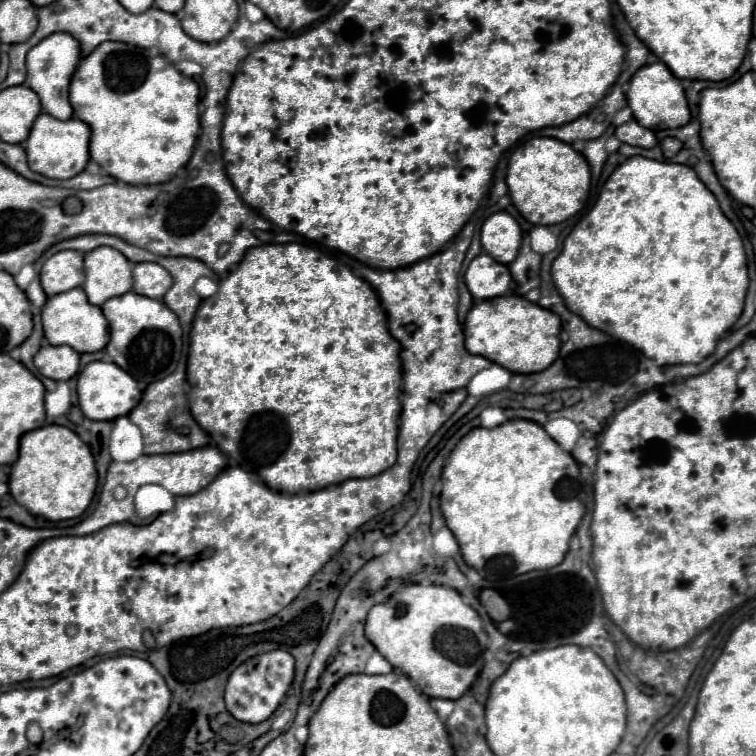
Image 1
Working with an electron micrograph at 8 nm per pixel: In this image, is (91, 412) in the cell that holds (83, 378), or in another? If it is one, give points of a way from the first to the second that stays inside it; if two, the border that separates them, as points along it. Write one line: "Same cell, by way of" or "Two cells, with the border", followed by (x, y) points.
Same cell, by way of (88, 406)

